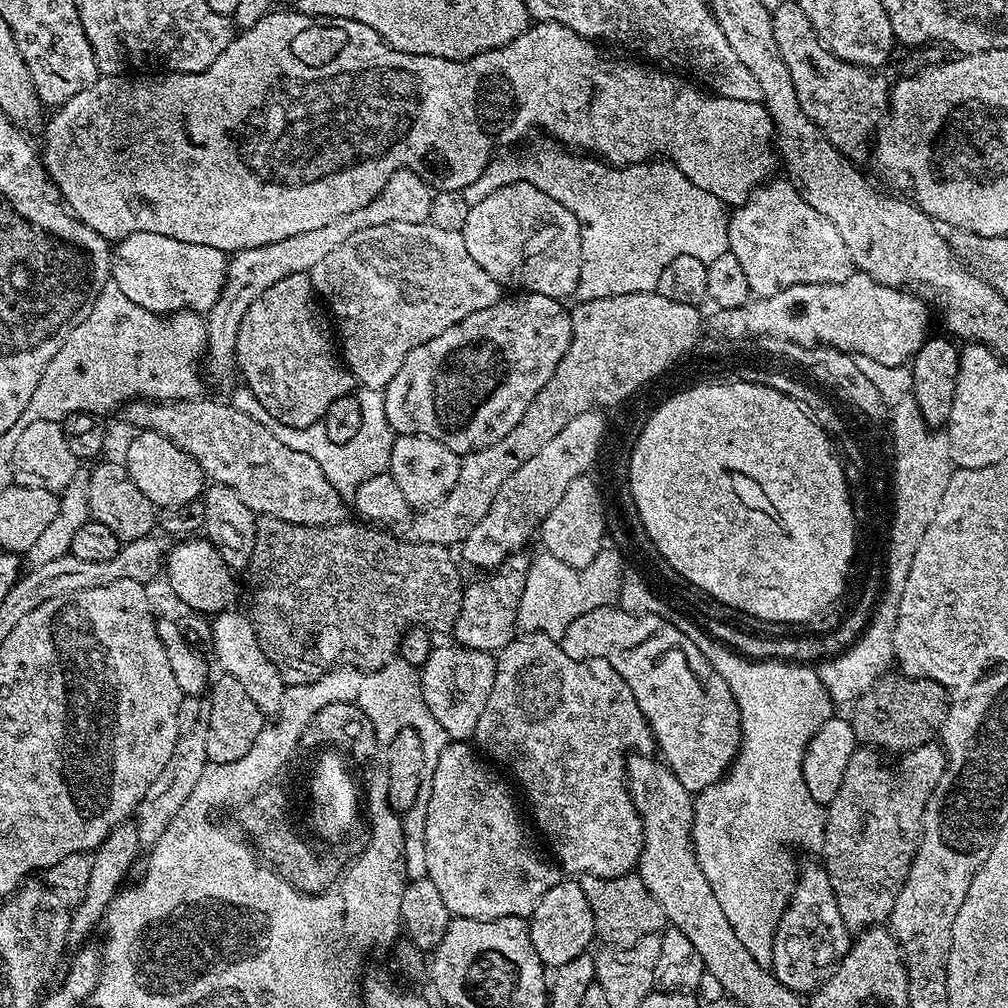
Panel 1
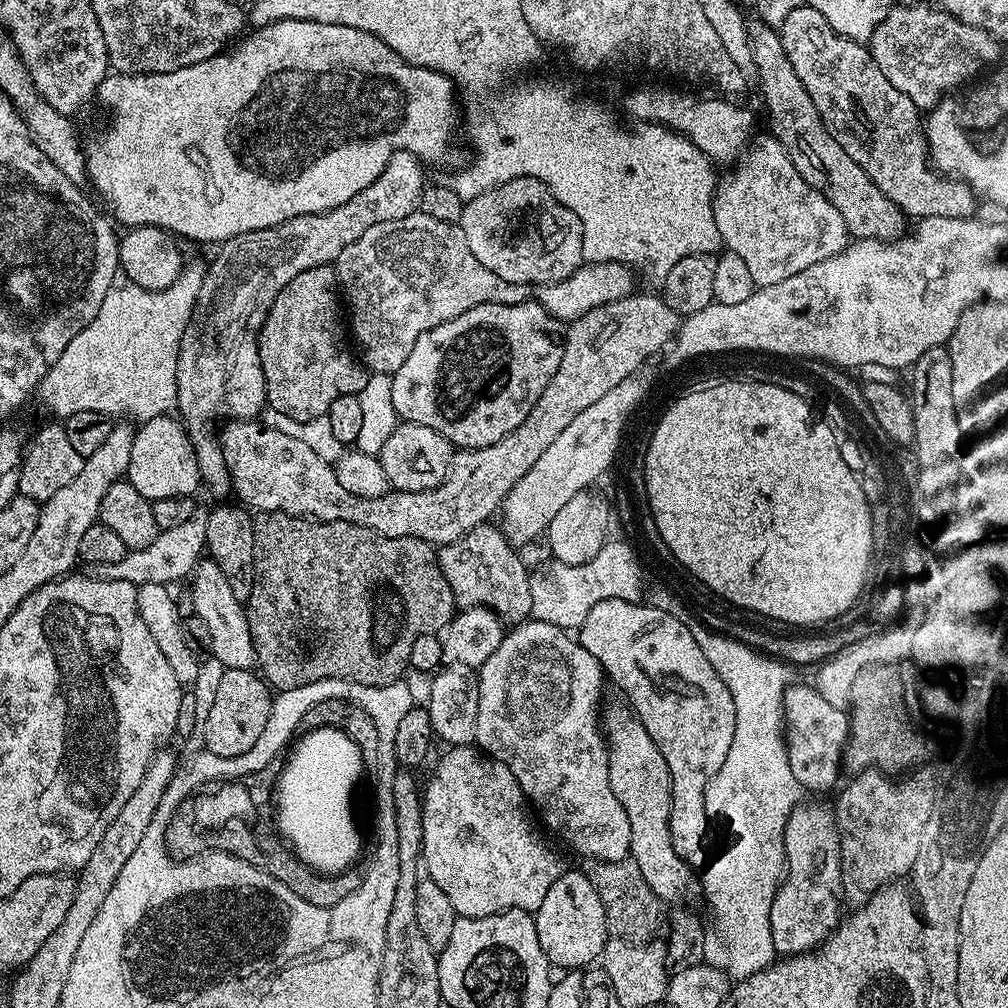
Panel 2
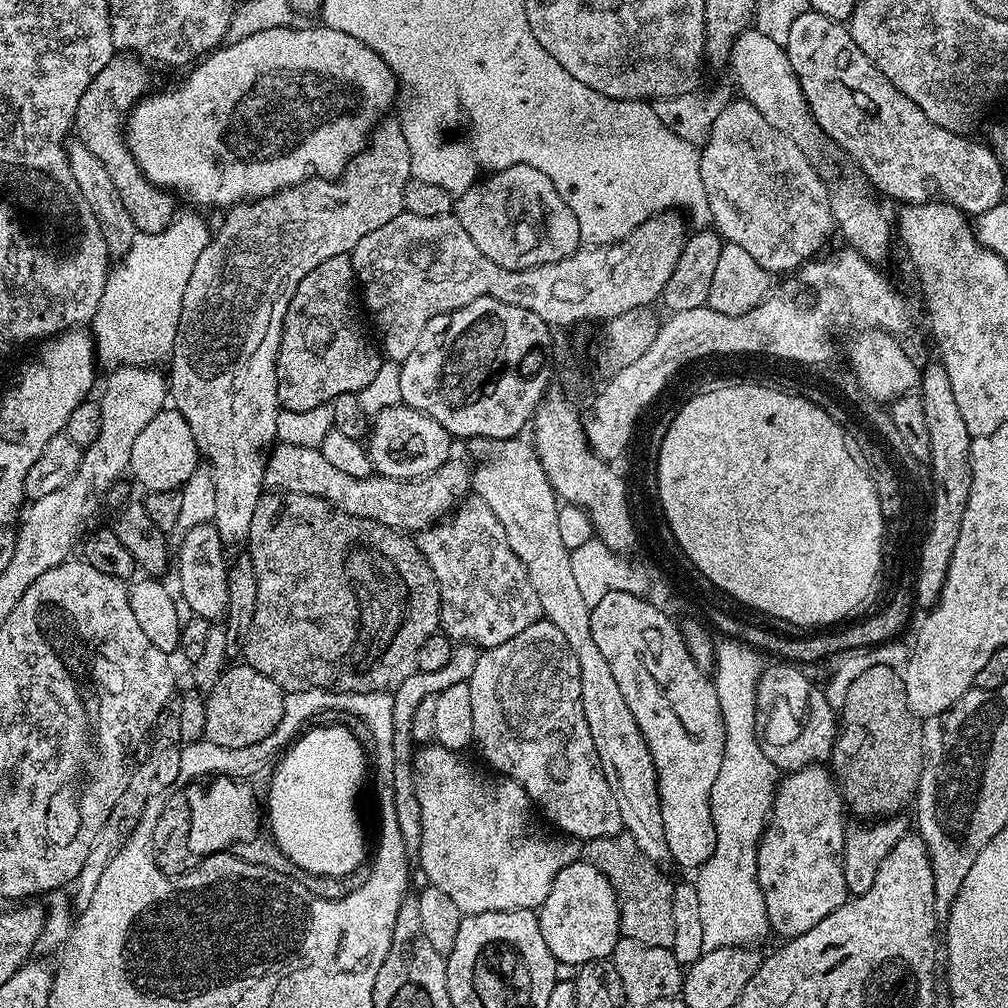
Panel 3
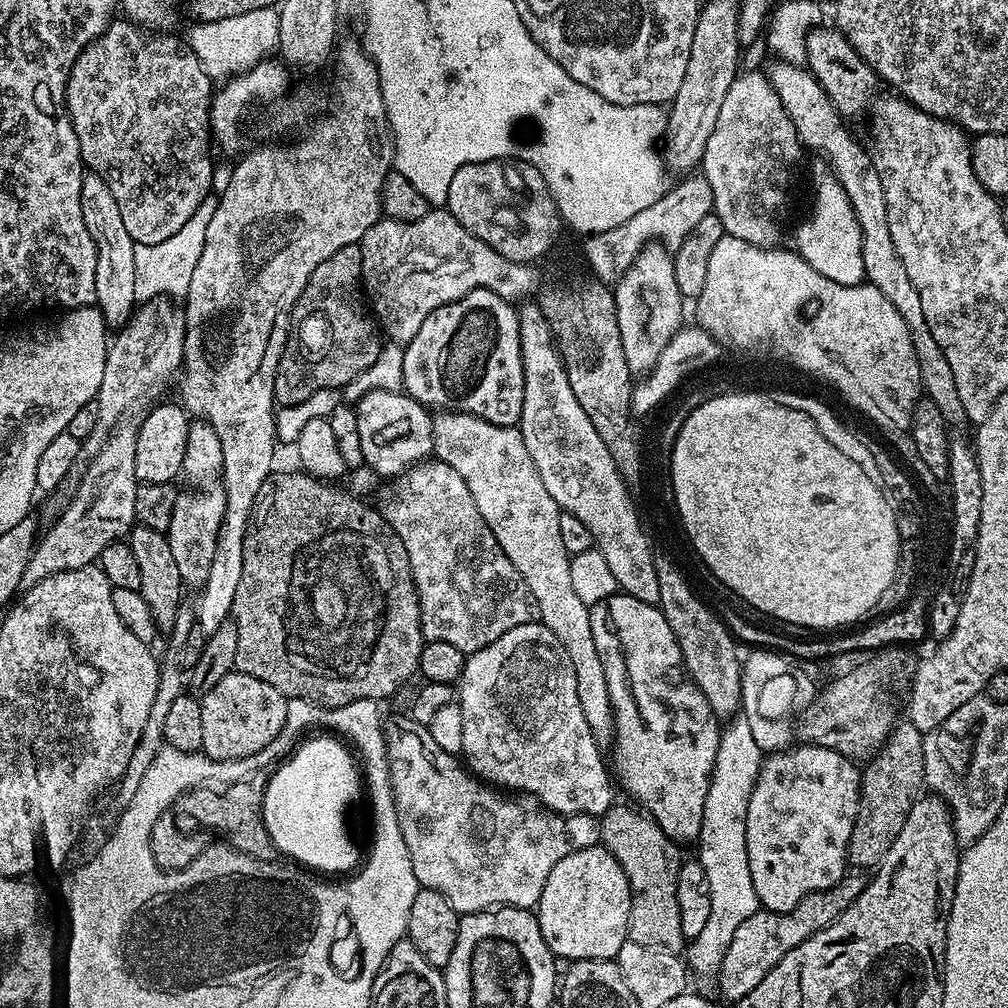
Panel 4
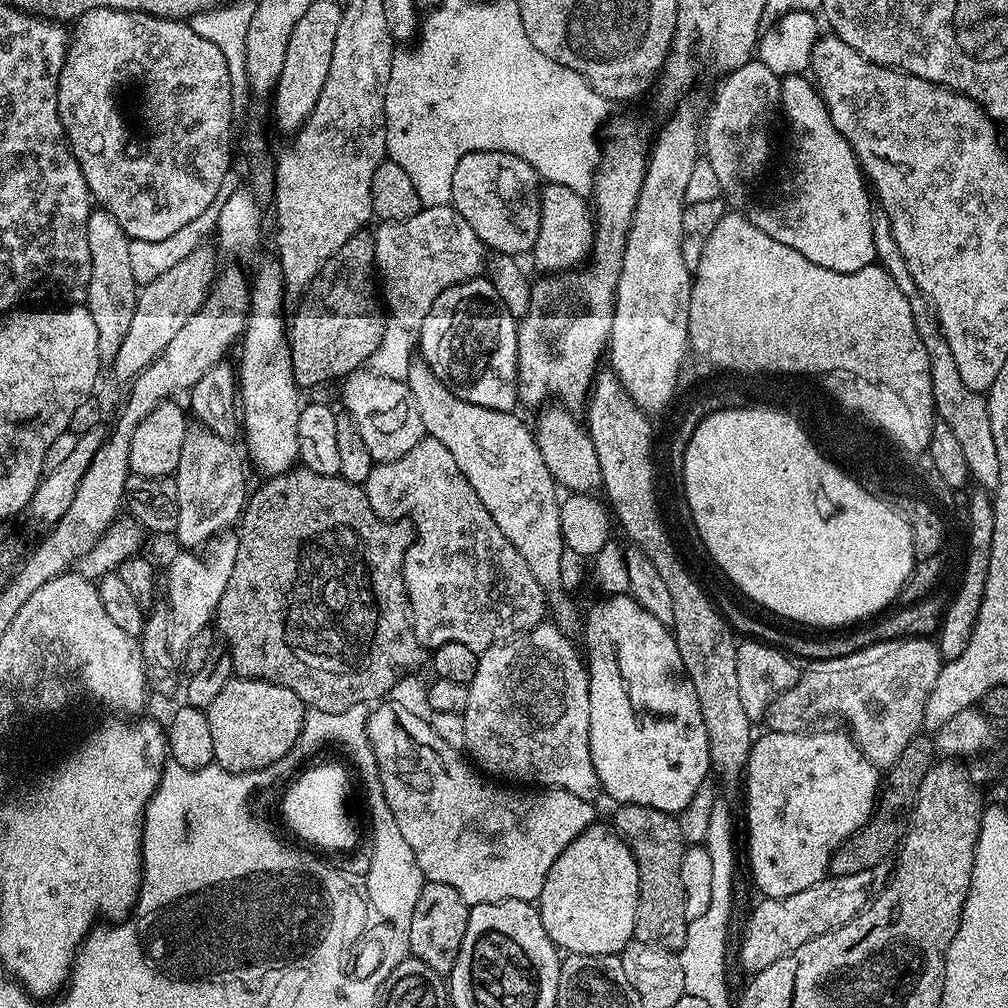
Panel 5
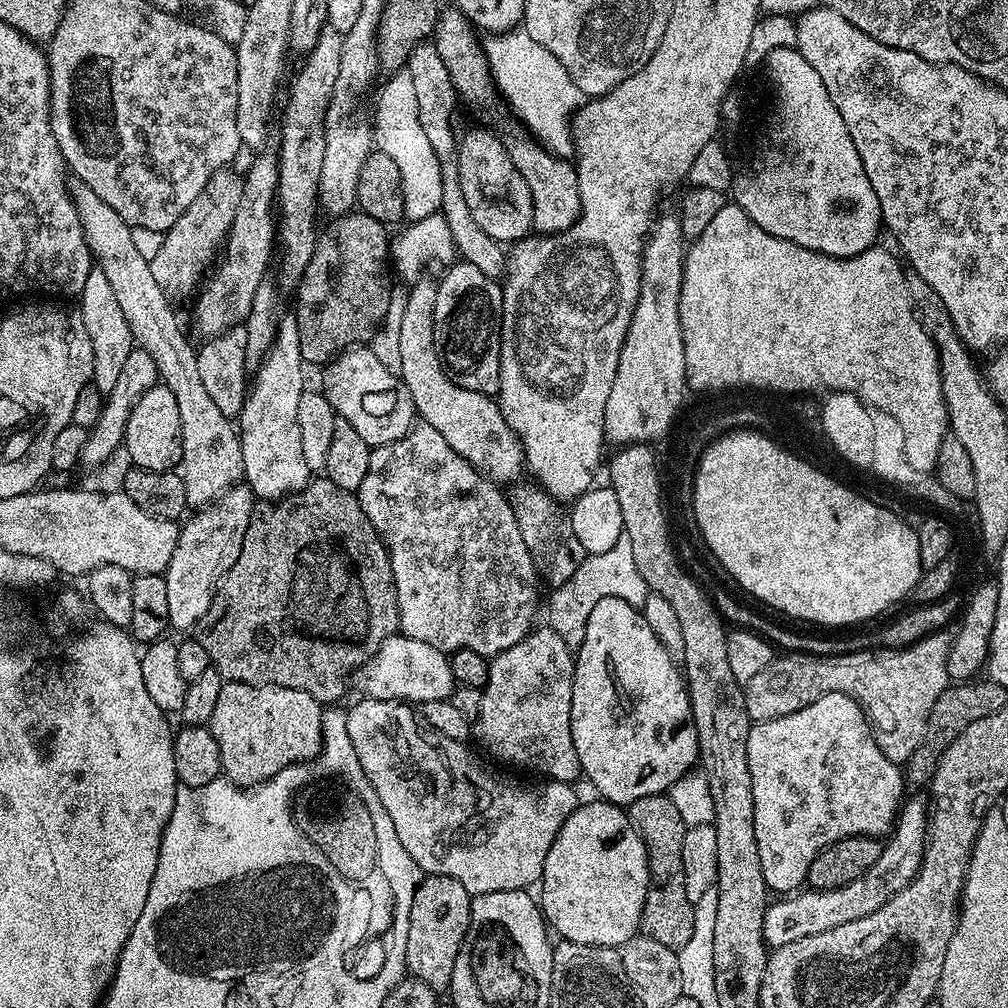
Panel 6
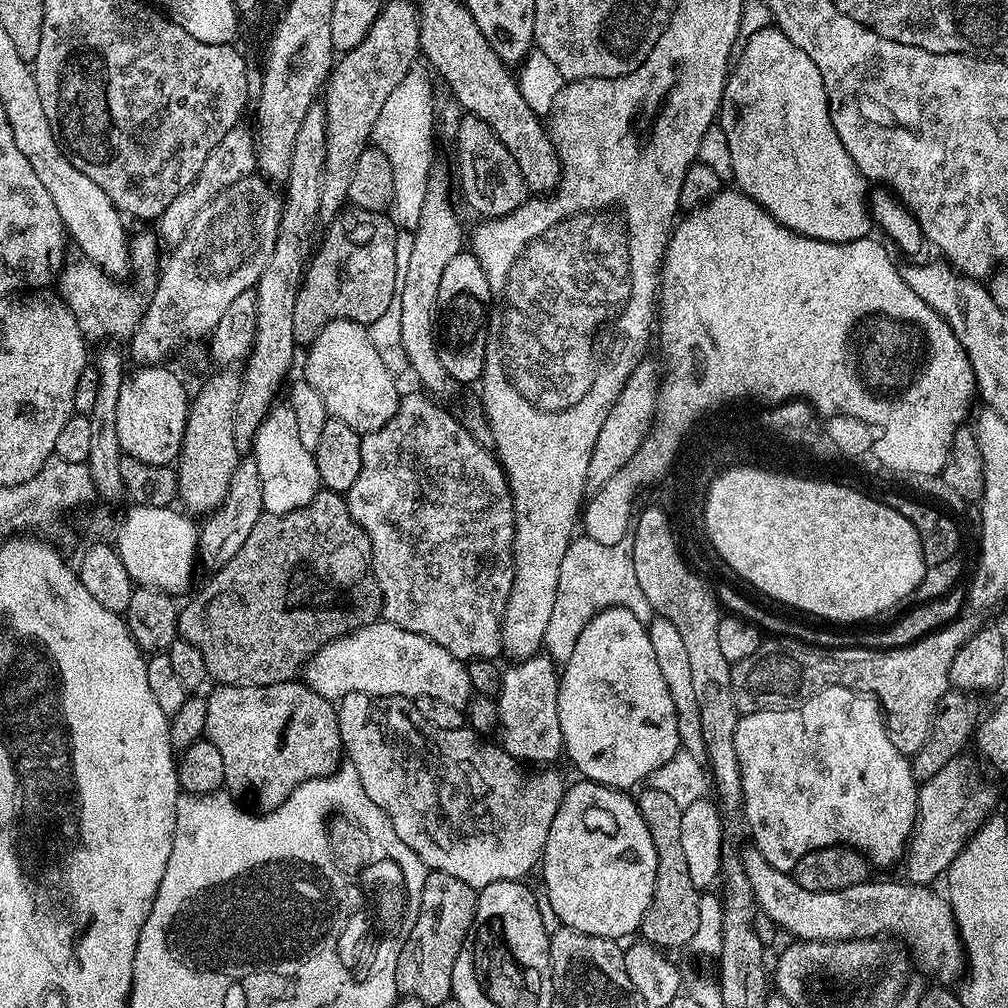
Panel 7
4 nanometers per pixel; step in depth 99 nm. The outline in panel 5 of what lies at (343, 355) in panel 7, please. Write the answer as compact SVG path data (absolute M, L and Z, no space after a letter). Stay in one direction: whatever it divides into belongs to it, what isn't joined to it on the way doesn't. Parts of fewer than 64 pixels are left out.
M361 370L349 374L342 387L344 387L343 411L354 418L373 461L383 462L402 458L402 454L414 450L414 446L418 446L418 442L425 439L422 414L418 414L418 402L414 402L414 394L410 394L405 381L377 376L371 370Z

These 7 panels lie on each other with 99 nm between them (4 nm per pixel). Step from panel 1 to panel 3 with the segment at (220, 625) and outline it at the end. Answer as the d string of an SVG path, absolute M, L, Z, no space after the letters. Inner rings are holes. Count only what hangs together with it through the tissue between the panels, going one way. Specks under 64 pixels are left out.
M213 523L194 526L194 530L183 533L180 539L180 554L174 558L174 572L180 575L178 596L183 607L201 616L204 620L218 621L227 610L227 574L224 552L226 546ZM184 599L184 600L183 600ZM185 604L185 605L184 605Z

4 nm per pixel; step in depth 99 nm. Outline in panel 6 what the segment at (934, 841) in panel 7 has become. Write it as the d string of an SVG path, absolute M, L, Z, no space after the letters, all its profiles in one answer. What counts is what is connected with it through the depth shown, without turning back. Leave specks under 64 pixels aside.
M911 796L900 805L894 827L883 841L878 862L874 862L862 878L854 878L854 882L846 882L846 886L834 890L800 890L777 899L780 900L777 904L776 901L769 903L764 915L764 943L769 949L781 948L786 942L798 942L798 938L810 938L810 934L822 934L822 930L834 930L834 926L846 926L846 922L874 914L874 910L898 894L898 890L906 890L918 874L924 847L928 845L929 801L925 797L923 800L920 796Z

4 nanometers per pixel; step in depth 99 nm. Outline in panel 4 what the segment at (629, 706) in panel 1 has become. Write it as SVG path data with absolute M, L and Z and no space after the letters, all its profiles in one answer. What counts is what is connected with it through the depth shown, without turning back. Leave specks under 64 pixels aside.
M533 622L530 624L523 624L522 626L514 626L514 630L506 630L506 634L502 634L502 638L498 638L494 642L490 642L486 647L479 648L477 652L471 653L467 657L465 666L464 666L464 674L462 679L458 684L458 703L461 708L464 709L464 747L462 749L463 755L468 755L468 760L466 759L466 764L469 769L479 779L485 782L491 782L496 786L503 786L508 790L519 790L521 793L535 796L537 800L540 801L541 804L546 808L550 808L553 811L559 812L567 817L569 816L594 816L597 818L603 817L604 813L608 811L609 808L612 807L614 803L614 797L612 797L612 780L613 777L610 775L608 777L608 772L604 769L604 756L605 753L596 745L594 742L594 734L590 732L590 722L586 722L586 714L582 712L582 702L578 700L578 678L574 676L574 662L570 662L570 654L566 654L566 646L562 646L562 642L558 642L558 638L554 638L554 634L546 627L546 625L541 624L539 622Z

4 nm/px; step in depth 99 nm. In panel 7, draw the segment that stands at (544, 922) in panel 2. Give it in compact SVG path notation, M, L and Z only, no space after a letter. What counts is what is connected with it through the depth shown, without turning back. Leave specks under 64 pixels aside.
M577 779L577 784L565 791L562 802L558 806L558 814L554 814L554 822L550 822L550 834L546 834L546 846L542 857L544 868L544 892L548 895L548 904L559 923L566 928L573 928L582 934L594 934L602 938L619 941L620 936L628 936L639 929L642 918L650 906L650 898L654 898L654 878L658 874L658 854L654 854L654 842L650 842L650 830L646 830L646 822L638 810L635 799L627 791L610 786L602 786L593 780Z

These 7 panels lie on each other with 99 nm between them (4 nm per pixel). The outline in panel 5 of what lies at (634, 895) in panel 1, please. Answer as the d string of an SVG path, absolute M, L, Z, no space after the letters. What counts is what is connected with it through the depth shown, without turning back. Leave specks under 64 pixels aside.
M622 804L615 810L615 831L628 843L638 866L635 939L679 953L690 934L690 921L686 918L686 890L682 890L682 854L686 843L677 817L637 804Z

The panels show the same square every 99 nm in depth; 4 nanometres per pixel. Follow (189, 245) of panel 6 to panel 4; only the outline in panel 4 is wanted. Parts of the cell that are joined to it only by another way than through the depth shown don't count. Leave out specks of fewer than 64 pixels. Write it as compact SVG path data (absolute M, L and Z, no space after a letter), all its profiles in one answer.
M152 298L143 303L132 319L115 333L108 345L102 386L98 386L95 403L98 406L98 426L80 445L81 465L87 466L104 449L108 437L125 419L124 416L139 400L155 394L172 380L172 375L181 371L184 363L184 332L186 316L180 308L176 309L171 299Z

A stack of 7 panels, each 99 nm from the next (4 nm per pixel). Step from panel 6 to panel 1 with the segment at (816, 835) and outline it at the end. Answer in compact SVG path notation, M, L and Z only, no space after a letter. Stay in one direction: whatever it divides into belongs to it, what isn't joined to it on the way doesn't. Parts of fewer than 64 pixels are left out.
M823 863L808 864L805 868L803 865L796 878L796 889L792 891L790 902L776 927L770 971L776 975L778 982L782 982L782 986L786 986L791 992L811 994L820 987L830 969L839 964L848 953L849 943L850 933L842 922L842 914L838 914L838 902L834 902L834 890L830 886L830 878Z

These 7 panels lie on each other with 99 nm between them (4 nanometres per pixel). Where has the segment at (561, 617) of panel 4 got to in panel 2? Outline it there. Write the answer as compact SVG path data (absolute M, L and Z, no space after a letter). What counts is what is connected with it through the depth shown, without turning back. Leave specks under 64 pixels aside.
M627 703L612 704L603 709L602 731L604 744L608 747L608 773L610 774L610 790L614 790L614 798L622 802L622 810L626 810L626 819L630 822L630 858L642 870L642 878L646 878L646 886L658 894L668 906L692 906L702 892L702 884L697 873L682 858L678 858L678 850L674 850L674 842L670 834L670 810L672 809L672 783L670 770L666 766L666 758L654 746L654 738L646 734L646 726L640 724L636 713Z

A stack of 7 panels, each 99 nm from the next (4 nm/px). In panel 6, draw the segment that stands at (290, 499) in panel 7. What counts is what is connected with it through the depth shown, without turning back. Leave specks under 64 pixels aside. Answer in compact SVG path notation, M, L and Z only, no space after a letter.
M292 314L281 315L274 342L268 348L264 361L255 369L256 381L251 381L244 409L238 417L243 479L251 488L253 497L264 502L300 492L310 479L306 458L302 458L302 434L298 430L298 398L306 388L305 368L296 317Z

